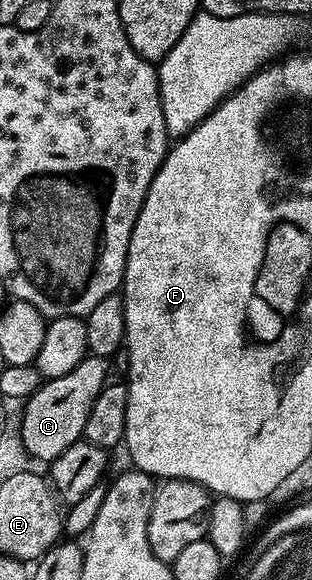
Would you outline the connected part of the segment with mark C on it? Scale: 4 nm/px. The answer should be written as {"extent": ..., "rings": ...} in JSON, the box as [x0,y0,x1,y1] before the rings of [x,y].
{"extent":[21,355,110,462],"rings":[[[88,355],[71,370],[71,374],[63,374],[63,378],[45,380],[24,401],[21,412],[21,444],[29,456],[37,460],[52,462],[67,450],[74,442],[82,439],[87,426],[87,418],[91,414],[91,406],[95,406],[95,398],[105,385],[110,383],[109,376],[110,361],[103,356]]]}

